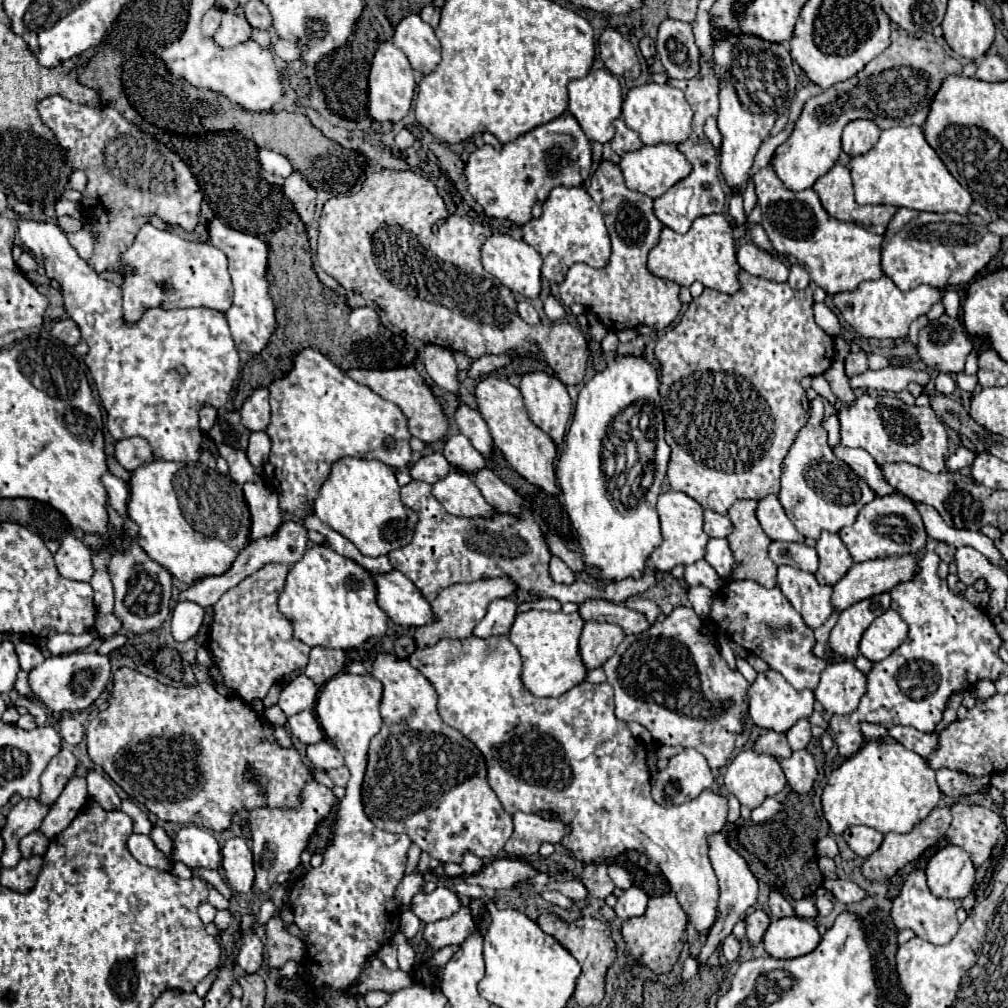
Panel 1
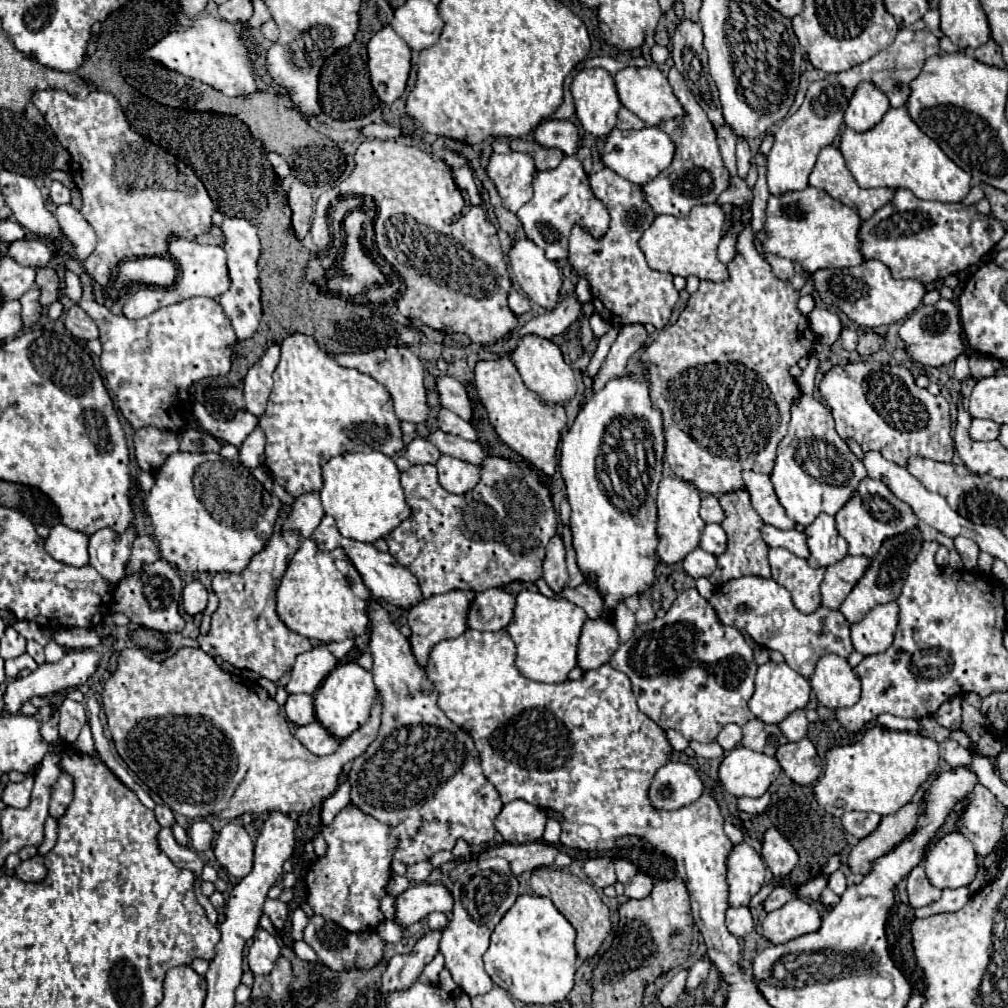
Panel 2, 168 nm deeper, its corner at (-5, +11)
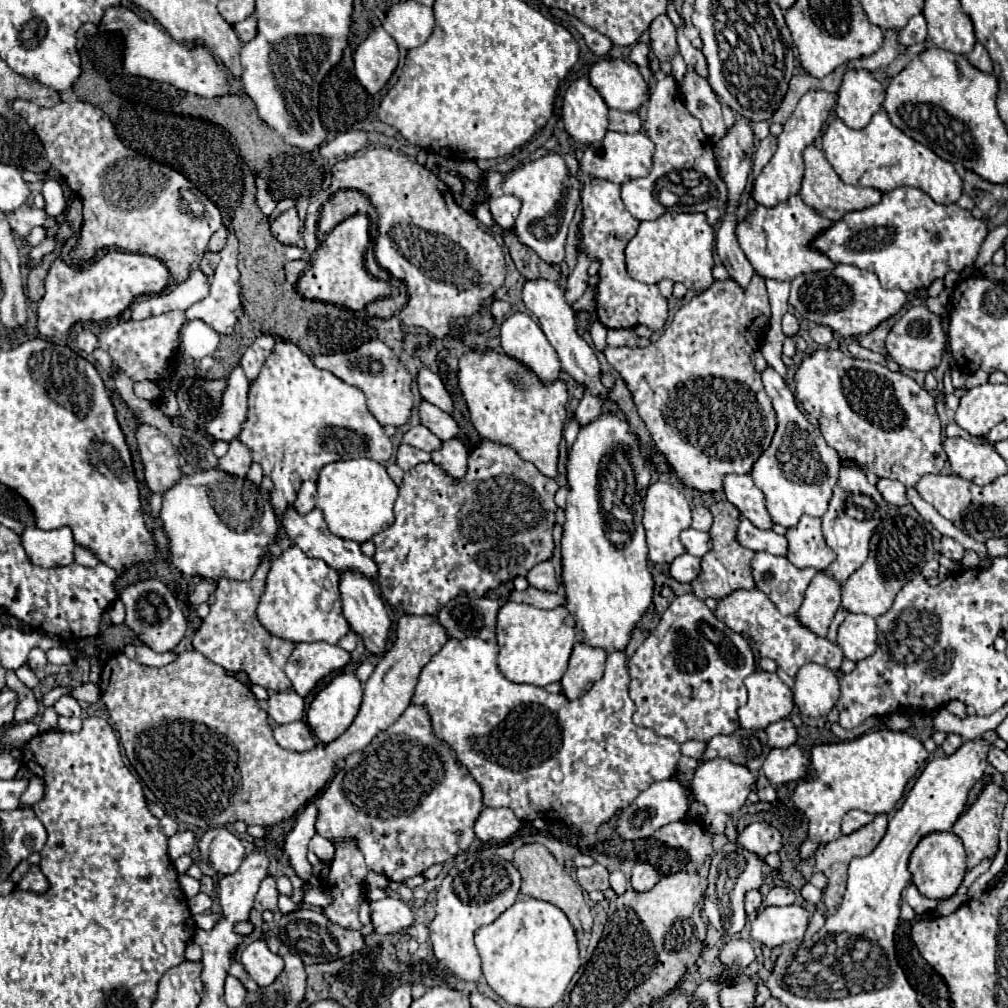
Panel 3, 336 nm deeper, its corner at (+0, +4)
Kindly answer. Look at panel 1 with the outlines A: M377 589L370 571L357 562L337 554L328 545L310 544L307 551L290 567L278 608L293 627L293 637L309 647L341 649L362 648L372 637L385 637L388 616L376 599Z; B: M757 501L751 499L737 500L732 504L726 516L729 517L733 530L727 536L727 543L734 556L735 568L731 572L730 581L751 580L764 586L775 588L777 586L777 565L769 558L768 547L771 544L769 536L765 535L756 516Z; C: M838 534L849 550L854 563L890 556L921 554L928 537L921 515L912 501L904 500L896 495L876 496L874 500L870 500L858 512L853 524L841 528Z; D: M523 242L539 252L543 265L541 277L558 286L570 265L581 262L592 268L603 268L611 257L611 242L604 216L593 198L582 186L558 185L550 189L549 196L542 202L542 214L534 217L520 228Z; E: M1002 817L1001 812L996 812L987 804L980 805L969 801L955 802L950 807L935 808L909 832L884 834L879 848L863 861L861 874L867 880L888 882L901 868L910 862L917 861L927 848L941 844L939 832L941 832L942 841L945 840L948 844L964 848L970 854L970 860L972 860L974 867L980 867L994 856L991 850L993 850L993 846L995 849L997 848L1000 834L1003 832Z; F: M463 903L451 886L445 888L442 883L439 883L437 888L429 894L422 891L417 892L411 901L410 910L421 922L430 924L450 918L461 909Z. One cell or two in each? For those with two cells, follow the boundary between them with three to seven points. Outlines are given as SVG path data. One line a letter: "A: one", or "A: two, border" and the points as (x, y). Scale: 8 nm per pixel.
A: one
B: one
C: one
D: one
E: two, border (949, 807), (951, 820), (945, 832), (945, 839)
F: one

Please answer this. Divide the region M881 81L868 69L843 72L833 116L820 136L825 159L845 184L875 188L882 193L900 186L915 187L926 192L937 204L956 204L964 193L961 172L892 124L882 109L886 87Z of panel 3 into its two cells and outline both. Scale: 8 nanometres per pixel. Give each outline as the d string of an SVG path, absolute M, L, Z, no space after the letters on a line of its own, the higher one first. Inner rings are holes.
M848 69L843 72L832 114L846 126L861 130L869 124L873 114L882 110L885 82L868 69Z
M885 109L873 114L861 130L849 128L840 118L831 116L820 137L825 159L845 184L875 188L882 193L900 186L920 188L937 204L946 205L956 204L964 193L961 172L956 171L954 164L906 136L892 124Z

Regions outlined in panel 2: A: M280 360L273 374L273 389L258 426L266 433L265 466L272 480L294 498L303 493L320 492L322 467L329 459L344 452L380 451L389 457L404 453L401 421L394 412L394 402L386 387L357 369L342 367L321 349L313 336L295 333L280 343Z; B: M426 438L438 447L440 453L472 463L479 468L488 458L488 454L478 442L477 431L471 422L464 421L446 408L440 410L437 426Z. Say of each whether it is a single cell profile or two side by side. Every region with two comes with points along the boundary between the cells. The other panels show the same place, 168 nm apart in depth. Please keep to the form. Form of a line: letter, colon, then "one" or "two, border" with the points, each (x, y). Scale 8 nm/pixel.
A: one
B: two, border (437, 425), (444, 432), (456, 434), (467, 440), (475, 440), (477, 442)

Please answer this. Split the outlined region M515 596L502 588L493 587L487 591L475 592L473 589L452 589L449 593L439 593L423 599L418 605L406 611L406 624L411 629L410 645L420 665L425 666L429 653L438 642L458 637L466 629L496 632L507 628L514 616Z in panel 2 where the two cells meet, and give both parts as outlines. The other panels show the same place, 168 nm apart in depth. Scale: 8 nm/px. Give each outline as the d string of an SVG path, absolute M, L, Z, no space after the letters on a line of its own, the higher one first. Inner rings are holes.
M502 588L477 592L467 612L467 625L478 631L500 631L510 624L514 609L515 596Z
M452 589L449 593L439 593L428 599L423 599L421 603L406 611L405 615L408 615L408 620L405 619L405 622L411 629L410 645L420 665L427 664L429 653L438 642L458 637L466 629L469 629L467 612L470 610L475 594L473 589Z

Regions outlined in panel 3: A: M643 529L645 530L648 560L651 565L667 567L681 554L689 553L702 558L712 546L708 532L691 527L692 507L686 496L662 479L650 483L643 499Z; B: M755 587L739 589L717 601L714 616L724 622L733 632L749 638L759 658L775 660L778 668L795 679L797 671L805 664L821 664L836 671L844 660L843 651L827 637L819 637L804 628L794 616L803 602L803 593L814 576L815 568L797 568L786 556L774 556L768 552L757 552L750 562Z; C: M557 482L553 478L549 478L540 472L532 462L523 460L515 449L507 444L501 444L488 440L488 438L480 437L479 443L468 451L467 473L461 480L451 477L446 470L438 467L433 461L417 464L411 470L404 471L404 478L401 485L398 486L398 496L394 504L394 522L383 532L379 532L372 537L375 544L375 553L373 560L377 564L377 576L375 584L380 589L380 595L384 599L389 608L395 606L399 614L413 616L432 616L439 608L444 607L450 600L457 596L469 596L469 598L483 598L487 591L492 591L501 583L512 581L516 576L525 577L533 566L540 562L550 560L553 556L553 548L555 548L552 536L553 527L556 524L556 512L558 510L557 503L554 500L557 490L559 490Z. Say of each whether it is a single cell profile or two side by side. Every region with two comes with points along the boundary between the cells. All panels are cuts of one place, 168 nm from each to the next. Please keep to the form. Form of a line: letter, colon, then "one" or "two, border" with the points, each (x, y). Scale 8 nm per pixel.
A: two, border (690, 527), (679, 533), (680, 542), (686, 552)
B: two, border (755, 587), (781, 613), (793, 615)
C: one

